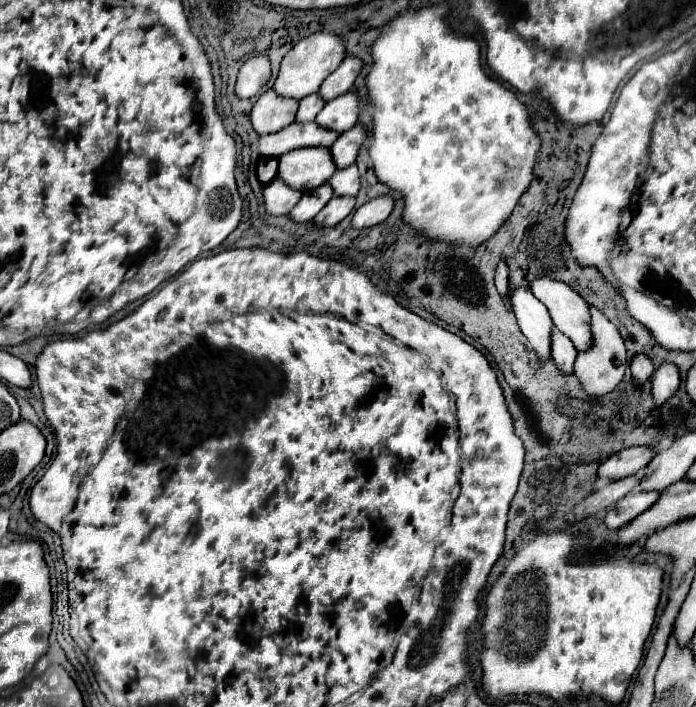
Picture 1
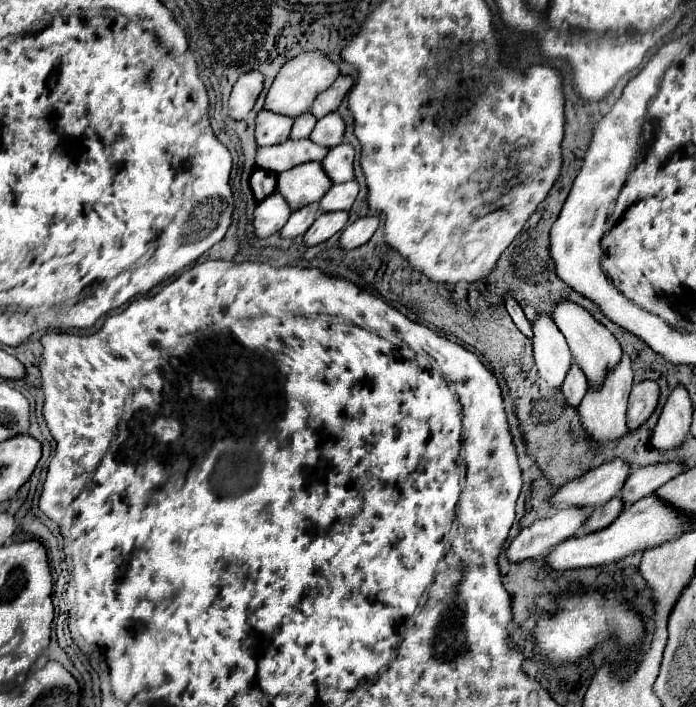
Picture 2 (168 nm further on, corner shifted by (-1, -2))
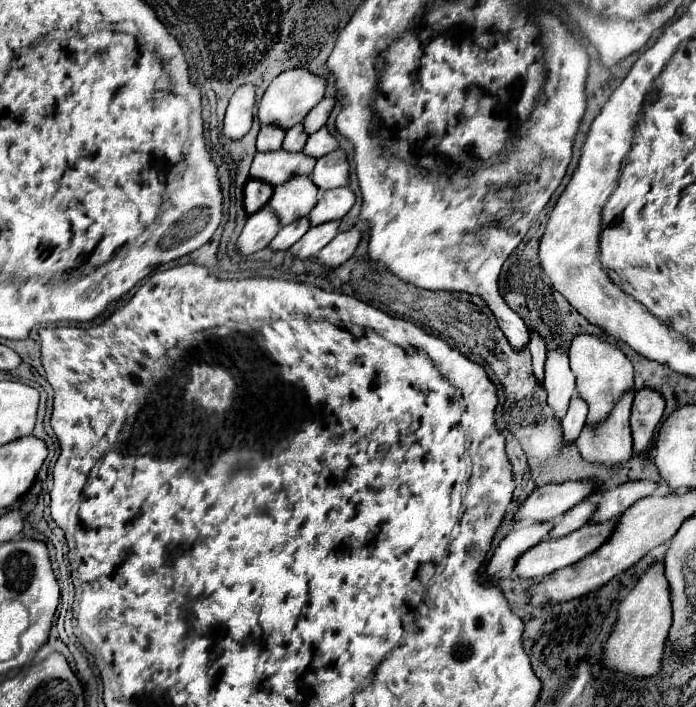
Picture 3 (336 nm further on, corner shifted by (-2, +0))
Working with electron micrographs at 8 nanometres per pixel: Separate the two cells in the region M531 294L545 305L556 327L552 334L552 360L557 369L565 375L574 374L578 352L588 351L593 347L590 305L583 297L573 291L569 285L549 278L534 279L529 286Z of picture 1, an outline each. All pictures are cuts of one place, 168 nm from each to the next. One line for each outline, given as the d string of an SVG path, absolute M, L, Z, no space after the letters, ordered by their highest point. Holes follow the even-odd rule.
M549 278L534 279L531 294L548 309L556 330L571 340L577 352L593 347L590 305L569 285Z
M554 330L552 334L552 360L561 373L574 374L577 354L577 349L571 340L566 338L566 335L561 334L561 331Z

